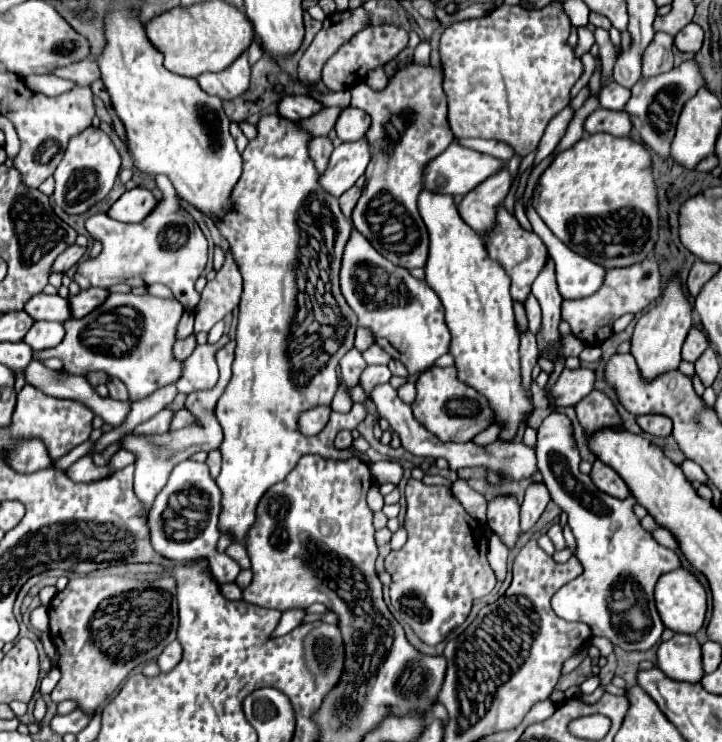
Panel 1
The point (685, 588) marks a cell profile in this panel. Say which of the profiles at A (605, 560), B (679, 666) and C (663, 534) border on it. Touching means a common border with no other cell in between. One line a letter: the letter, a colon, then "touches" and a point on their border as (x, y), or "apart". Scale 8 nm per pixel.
A: touches (654, 596)
B: touches (685, 633)
C: apart

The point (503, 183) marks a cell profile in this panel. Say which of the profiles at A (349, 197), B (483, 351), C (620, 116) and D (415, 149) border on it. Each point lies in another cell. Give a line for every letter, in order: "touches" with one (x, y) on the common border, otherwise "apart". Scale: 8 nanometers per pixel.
A: apart
B: touches (468, 223)
C: apart
D: apart

